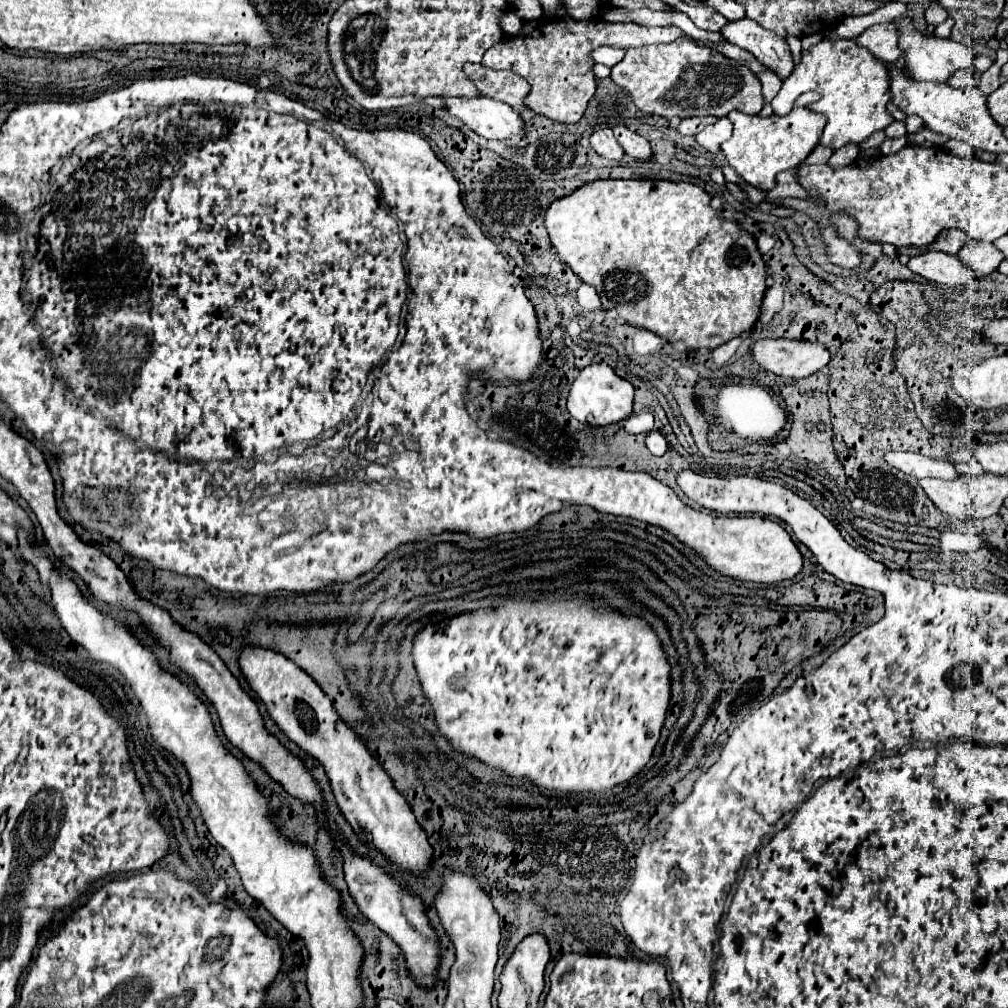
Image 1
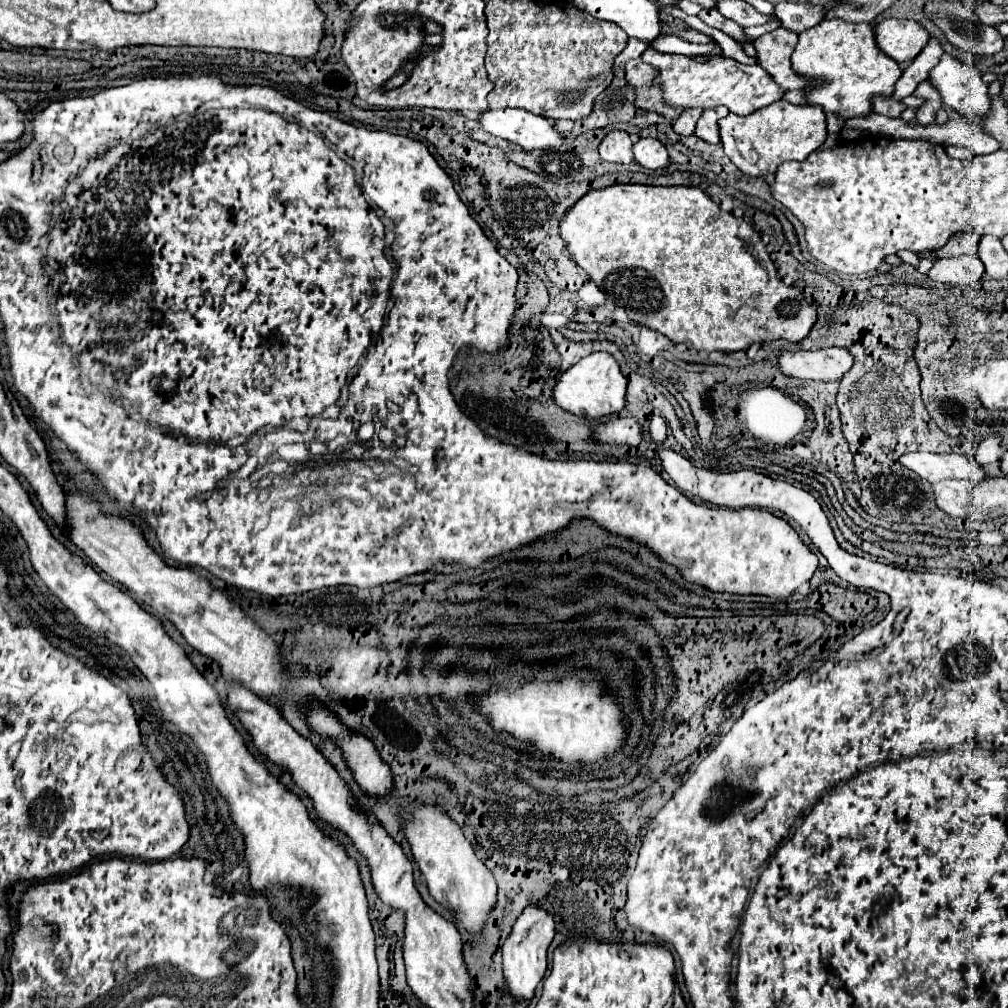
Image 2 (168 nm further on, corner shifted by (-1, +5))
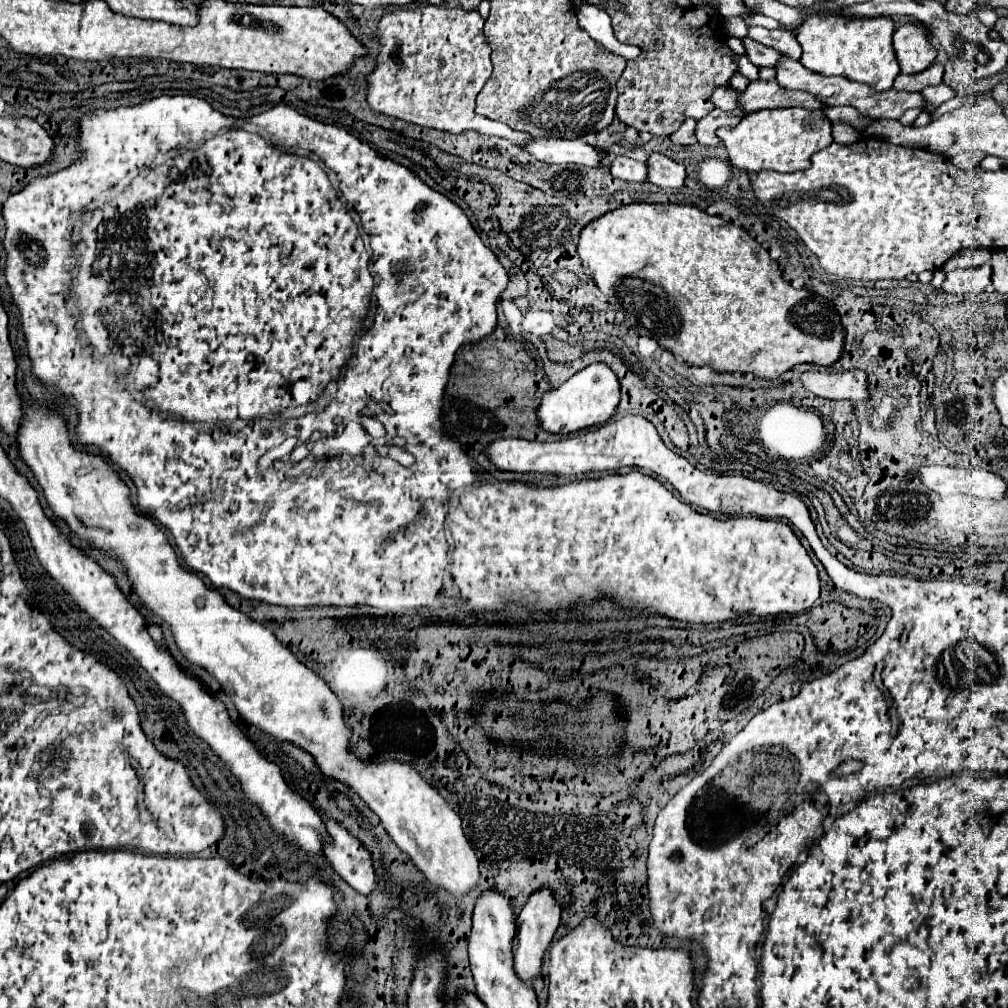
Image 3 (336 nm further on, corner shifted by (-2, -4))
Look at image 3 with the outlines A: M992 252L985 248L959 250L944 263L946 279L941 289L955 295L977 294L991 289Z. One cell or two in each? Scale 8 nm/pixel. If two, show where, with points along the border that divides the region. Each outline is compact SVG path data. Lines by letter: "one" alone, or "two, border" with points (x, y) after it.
A: two, border (989, 264), (986, 263), (979, 267), (959, 268), (946, 272)

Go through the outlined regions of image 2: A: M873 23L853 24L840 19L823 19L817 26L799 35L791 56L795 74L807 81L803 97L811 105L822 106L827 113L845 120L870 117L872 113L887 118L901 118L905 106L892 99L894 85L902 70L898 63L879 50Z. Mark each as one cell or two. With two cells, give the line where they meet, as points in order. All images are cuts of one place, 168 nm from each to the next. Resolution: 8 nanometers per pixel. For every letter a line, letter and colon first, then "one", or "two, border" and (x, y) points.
A: two, border (890, 97), (876, 96), (872, 100), (874, 112)

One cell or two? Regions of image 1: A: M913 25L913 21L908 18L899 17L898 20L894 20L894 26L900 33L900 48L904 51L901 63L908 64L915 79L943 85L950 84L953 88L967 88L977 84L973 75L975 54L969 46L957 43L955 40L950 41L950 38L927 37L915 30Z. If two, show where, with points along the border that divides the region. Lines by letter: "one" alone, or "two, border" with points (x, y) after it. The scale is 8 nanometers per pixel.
A: two, border (972, 71), (958, 69), (950, 77), (949, 83)

